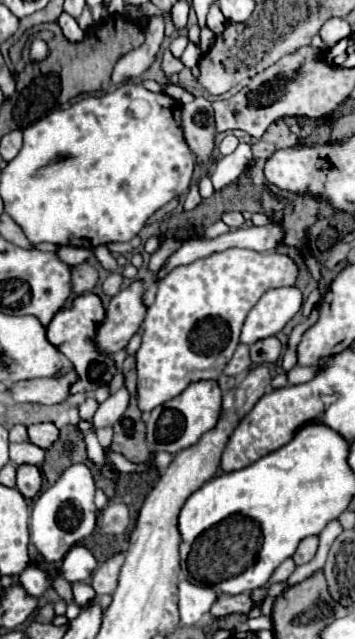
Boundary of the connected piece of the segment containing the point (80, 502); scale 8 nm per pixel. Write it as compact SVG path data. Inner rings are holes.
M71 465L63 475L57 479L55 485L45 489L31 509L29 529L31 529L31 543L37 547L37 551L43 555L45 561L55 563L61 561L67 551L79 543L81 539L89 537L95 529L97 511L95 511L95 481L87 465Z

